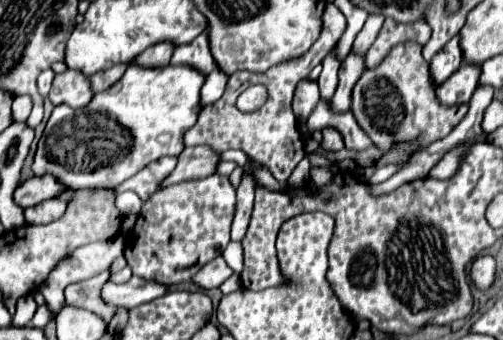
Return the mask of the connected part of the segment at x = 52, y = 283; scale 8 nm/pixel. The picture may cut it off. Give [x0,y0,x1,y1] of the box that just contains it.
[41,241,125,315]

